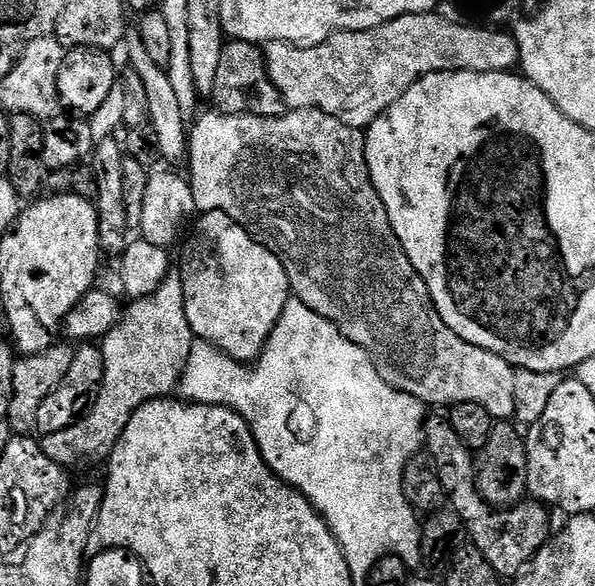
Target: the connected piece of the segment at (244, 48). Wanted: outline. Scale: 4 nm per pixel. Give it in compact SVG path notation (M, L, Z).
M250 41L222 44L218 57L218 70L214 73L212 104L230 117L282 117L287 106L281 92L269 78L269 67L264 52Z

